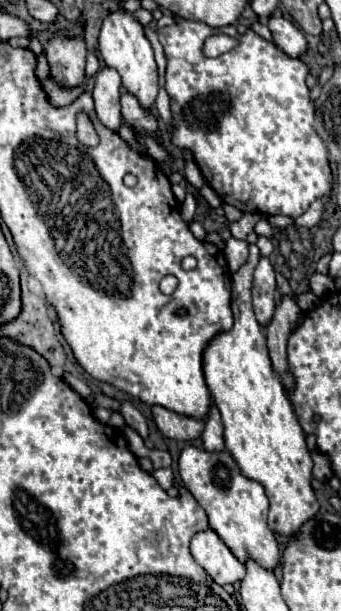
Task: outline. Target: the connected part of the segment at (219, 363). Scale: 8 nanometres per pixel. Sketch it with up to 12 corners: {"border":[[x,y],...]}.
{"border":[[248,260],[234,324],[204,348],[226,450],[264,486],[290,538],[318,512],[304,432],[252,310]]}

